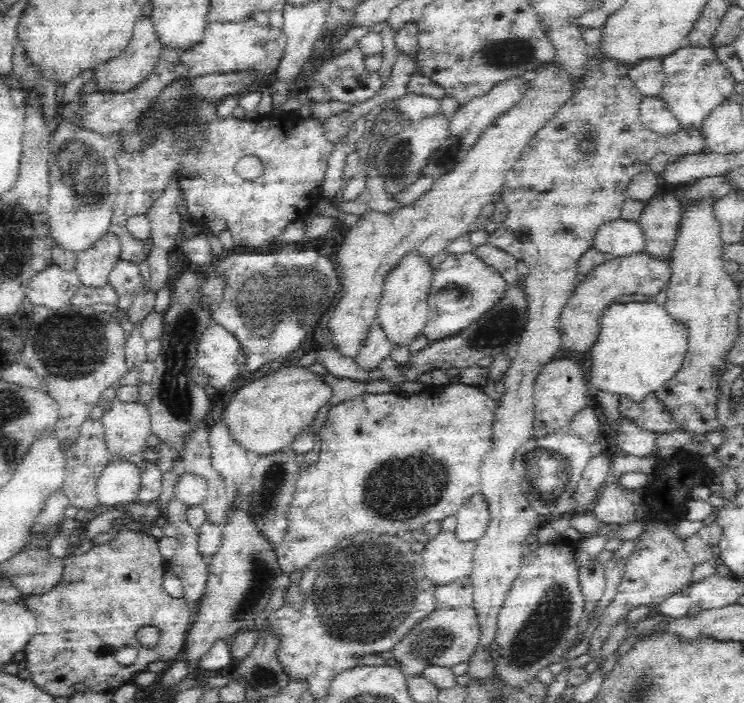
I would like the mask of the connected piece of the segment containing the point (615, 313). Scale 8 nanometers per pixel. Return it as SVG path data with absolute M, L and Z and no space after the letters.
M613 302L598 317L597 337L591 346L590 368L585 382L588 394L594 400L596 394L612 394L614 398L628 399L631 402L643 402L650 394L660 390L678 374L687 352L683 330L676 326L674 319L662 306L651 302Z

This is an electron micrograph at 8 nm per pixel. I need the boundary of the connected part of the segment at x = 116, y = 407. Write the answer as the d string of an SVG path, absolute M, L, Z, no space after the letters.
M114 399L111 409L104 414L101 422L104 430L104 449L110 461L135 457L146 450L147 437L152 435L149 408L144 408L138 403L122 403Z

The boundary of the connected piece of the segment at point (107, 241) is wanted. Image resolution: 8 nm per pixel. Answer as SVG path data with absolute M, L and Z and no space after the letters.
M108 232L96 242L92 250L80 253L75 264L75 273L80 285L102 290L109 283L110 271L121 259L121 244L118 237Z

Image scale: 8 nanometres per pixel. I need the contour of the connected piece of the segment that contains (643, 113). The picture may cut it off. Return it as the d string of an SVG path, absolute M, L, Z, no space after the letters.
M643 98L639 106L641 121L648 127L648 130L666 138L672 138L680 134L682 125L680 119L668 109L661 98Z

